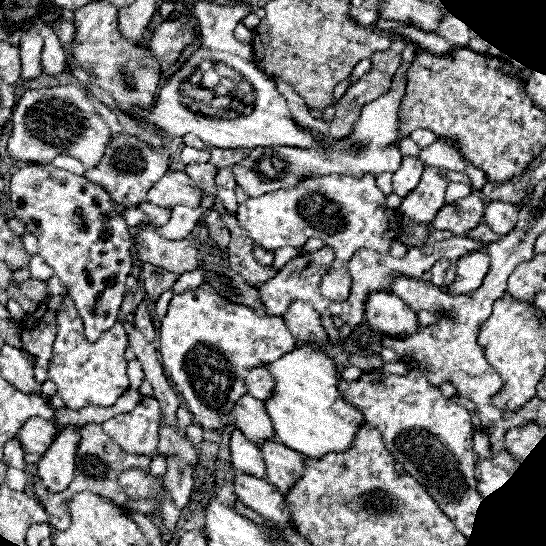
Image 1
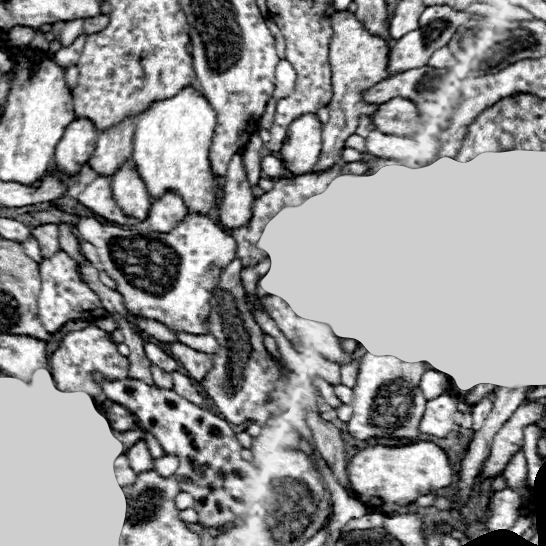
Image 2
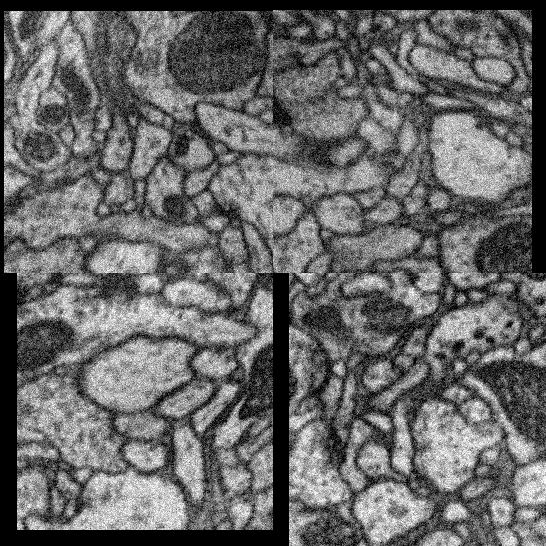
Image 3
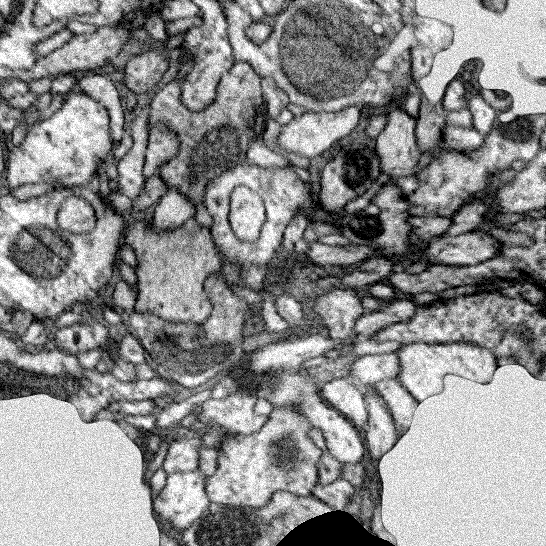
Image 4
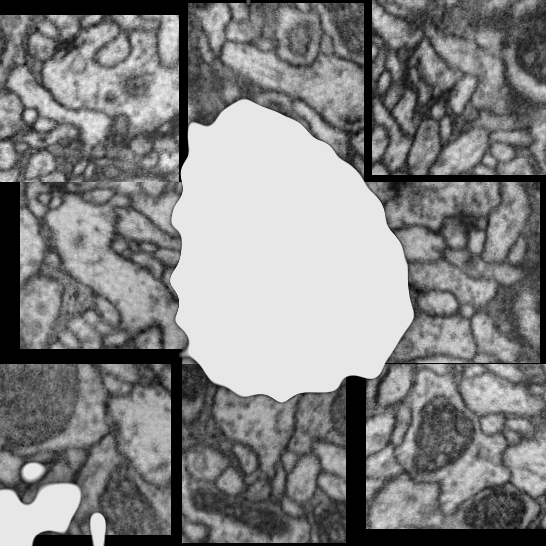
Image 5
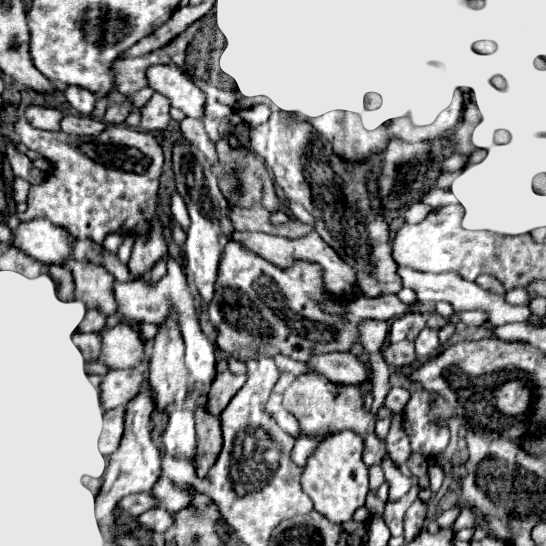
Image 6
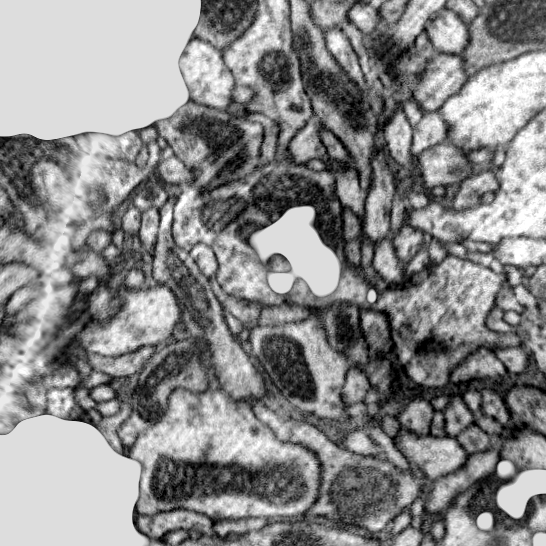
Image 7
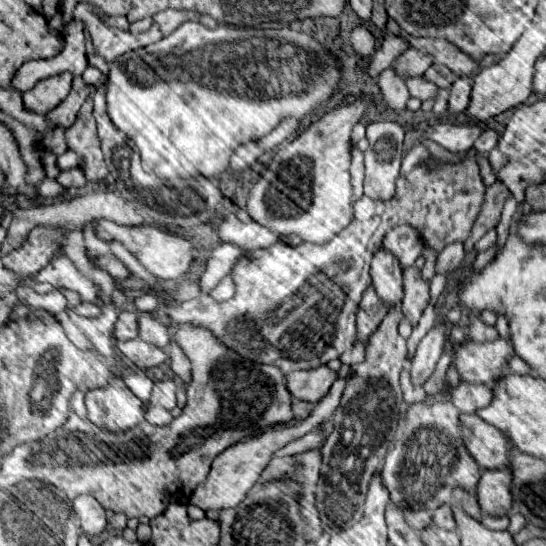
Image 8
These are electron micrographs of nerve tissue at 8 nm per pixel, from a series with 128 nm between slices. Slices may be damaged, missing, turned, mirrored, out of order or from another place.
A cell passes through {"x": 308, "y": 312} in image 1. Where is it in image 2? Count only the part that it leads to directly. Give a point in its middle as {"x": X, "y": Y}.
{"x": 236, "y": 206}

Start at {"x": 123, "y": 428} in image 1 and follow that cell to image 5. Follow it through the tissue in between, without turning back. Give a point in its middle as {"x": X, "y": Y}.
{"x": 445, "y": 447}

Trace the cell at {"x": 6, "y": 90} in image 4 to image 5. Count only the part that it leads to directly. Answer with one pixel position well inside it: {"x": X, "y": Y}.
{"x": 169, "y": 257}

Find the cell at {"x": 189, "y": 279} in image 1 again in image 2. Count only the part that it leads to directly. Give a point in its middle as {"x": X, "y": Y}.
{"x": 204, "y": 344}

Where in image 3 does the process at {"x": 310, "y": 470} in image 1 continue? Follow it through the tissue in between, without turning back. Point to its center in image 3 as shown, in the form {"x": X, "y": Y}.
{"x": 54, "y": 412}

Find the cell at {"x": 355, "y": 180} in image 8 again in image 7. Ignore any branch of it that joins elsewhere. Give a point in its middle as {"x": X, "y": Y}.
{"x": 354, "y": 388}

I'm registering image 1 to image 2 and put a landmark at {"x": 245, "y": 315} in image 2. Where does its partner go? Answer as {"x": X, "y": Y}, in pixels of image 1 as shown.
{"x": 231, "y": 273}

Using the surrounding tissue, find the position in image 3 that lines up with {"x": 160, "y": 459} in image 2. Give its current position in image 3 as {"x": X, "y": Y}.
{"x": 475, "y": 375}

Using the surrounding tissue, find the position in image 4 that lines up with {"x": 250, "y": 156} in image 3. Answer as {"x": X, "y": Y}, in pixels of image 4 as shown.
{"x": 284, "y": 162}

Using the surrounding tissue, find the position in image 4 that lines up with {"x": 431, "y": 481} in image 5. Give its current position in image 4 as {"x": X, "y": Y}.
{"x": 303, "y": 497}

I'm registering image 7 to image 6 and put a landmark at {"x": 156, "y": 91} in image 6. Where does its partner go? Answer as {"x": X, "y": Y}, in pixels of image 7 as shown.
{"x": 429, "y": 433}

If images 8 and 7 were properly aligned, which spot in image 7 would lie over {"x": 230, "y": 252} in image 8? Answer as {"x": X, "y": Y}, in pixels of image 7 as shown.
{"x": 224, "y": 305}

